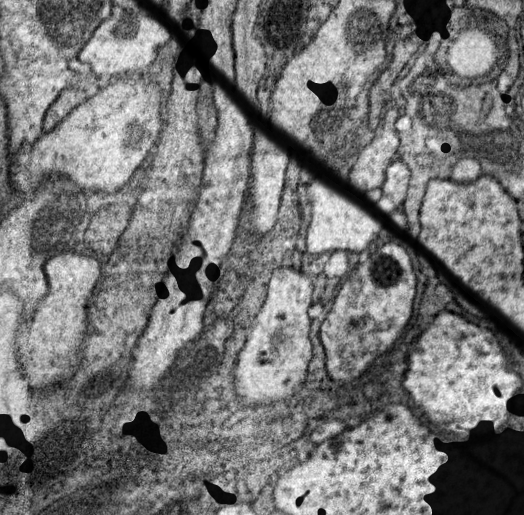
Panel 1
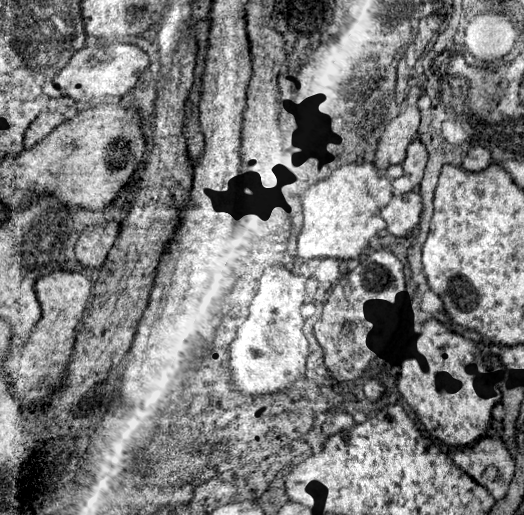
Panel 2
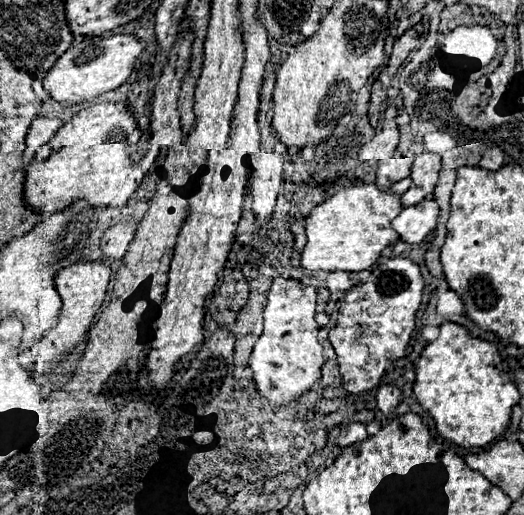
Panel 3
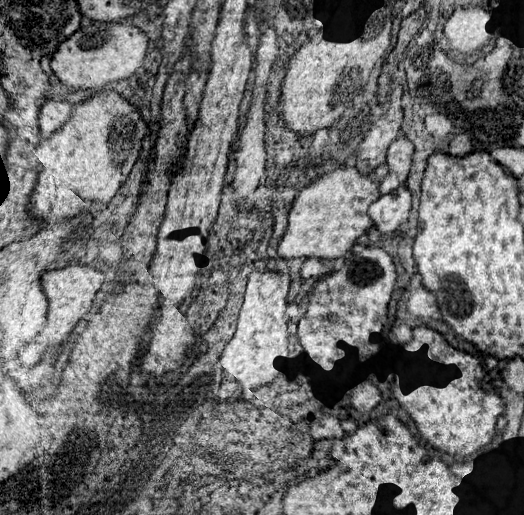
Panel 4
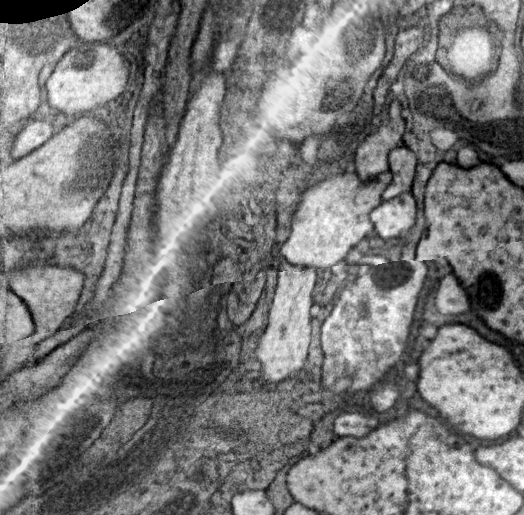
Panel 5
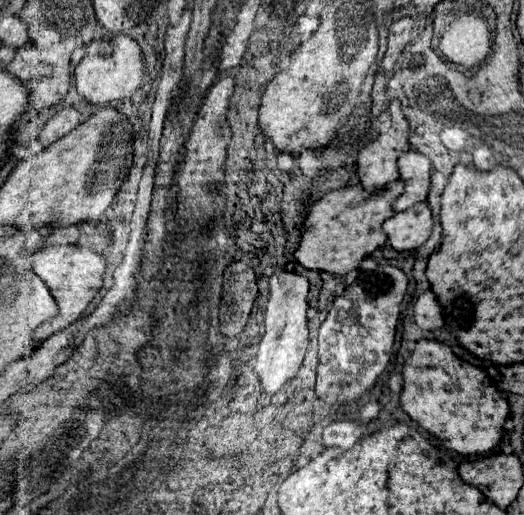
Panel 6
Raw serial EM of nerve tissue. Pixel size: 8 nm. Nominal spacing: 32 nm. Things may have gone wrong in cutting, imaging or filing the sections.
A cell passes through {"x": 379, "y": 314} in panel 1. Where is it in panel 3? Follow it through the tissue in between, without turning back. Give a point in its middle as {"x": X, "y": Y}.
{"x": 375, "y": 326}

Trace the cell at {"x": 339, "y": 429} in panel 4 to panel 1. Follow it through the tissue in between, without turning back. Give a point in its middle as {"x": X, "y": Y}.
{"x": 327, "y": 430}

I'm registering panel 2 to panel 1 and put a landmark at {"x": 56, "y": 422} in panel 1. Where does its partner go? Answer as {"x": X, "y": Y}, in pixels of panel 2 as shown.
{"x": 45, "y": 439}

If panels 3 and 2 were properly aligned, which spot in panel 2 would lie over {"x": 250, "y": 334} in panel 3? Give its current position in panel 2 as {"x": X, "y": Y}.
{"x": 236, "y": 318}

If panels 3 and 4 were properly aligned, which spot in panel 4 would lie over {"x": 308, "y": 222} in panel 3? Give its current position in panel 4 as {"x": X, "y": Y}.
{"x": 289, "y": 205}

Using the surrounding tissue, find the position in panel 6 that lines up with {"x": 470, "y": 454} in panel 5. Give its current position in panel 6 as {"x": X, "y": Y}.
{"x": 453, "y": 469}

